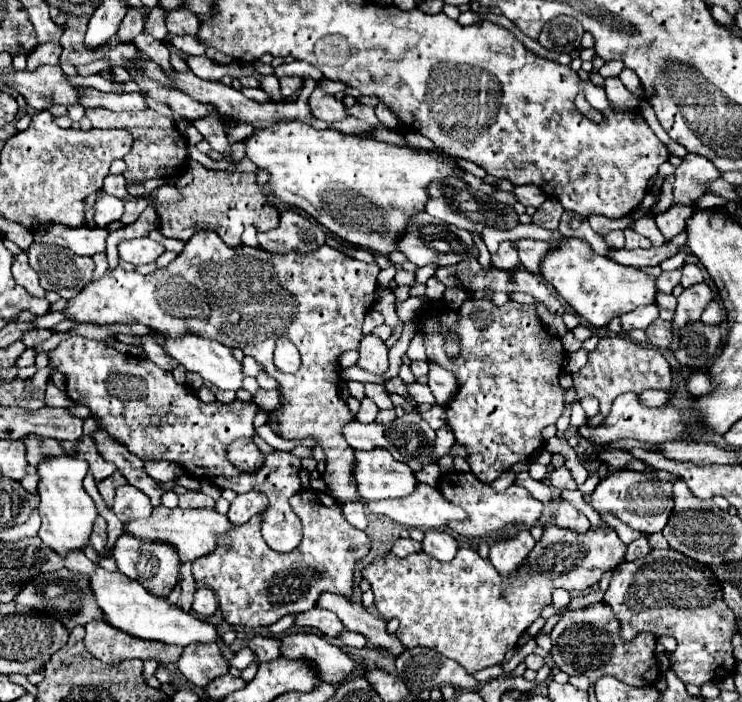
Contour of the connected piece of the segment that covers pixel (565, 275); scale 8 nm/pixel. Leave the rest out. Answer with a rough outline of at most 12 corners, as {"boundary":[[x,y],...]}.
{"boundary":[[565,239],[541,271],[593,327],[657,297],[655,277]]}

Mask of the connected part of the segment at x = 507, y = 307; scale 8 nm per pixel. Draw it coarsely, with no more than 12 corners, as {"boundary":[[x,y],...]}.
{"boundary":[[467,299],[427,357],[491,483],[563,413],[565,349],[533,305]]}

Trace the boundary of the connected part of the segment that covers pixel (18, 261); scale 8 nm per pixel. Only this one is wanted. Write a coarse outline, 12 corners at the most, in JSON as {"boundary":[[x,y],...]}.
{"boundary":[[25,253],[13,261],[13,277],[33,297],[45,297]]}

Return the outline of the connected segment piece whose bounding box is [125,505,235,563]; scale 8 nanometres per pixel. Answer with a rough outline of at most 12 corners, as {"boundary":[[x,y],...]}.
{"boundary":[[153,509],[125,529],[173,545],[181,563],[235,527],[215,509]]}

